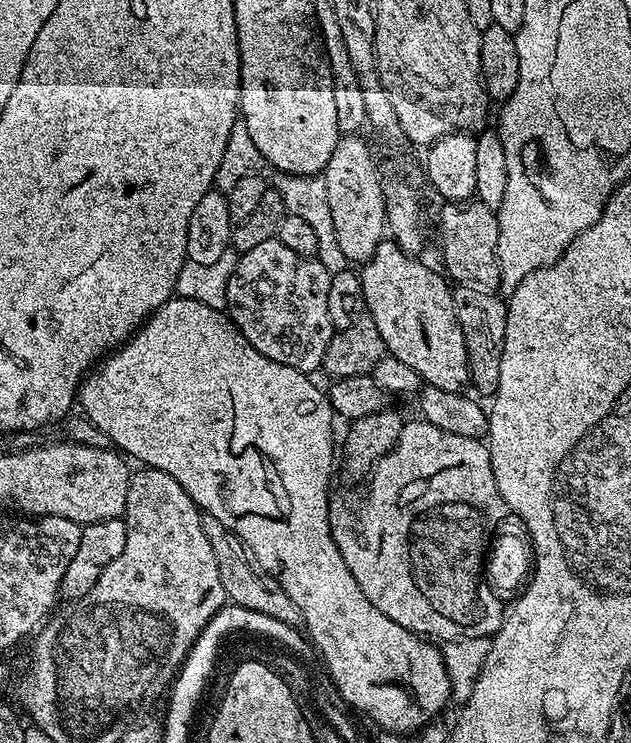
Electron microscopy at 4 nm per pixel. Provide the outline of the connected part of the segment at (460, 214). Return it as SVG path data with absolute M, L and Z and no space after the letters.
M479 202L445 203L443 207L440 212L440 252L444 255L443 271L447 279L459 286L470 286L470 290L499 293L498 234L500 231L496 212Z

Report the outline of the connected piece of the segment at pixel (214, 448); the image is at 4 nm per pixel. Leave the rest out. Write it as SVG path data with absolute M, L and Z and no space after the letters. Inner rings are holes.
M173 298L167 300L161 308L152 313L141 328L133 334L132 339L124 341L119 348L105 356L84 377L84 382L78 389L78 408L80 404L79 411L91 420L95 428L102 430L102 434L109 436L113 445L125 457L131 458L133 461L135 461L134 459L144 460L140 462L147 467L157 468L170 474L170 478L174 478L174 482L178 482L178 486L182 486L182 490L186 490L186 494L190 494L190 498L201 512L214 514L214 518L218 518L218 522L222 522L222 526L226 526L226 530L233 532L243 542L255 567L276 580L278 586L282 586L282 590L286 590L290 602L294 602L294 606L298 606L303 631L318 656L324 659L324 664L328 667L328 672L332 675L332 680L336 683L336 688L346 703L353 704L360 712L373 712L376 716L395 714L395 706L388 704L391 700L416 700L417 706L422 711L440 712L452 700L452 687L444 665L443 651L431 639L417 636L416 633L406 630L406 626L398 626L398 622L390 622L390 618L386 618L386 614L382 614L382 610L378 610L378 606L374 606L374 602L370 602L370 598L366 598L366 594L362 594L362 586L358 586L358 582L354 582L354 574L350 574L332 537L328 517L330 503L328 487L332 484L332 420L334 421L334 413L325 389L319 388L312 379L311 375L294 370L290 366L282 366L282 362L270 362L270 358L266 358L266 354L258 354L258 350L254 350L254 346L250 346L250 342L246 342L244 335L236 329L236 323L228 319L221 309L211 308L202 302Z

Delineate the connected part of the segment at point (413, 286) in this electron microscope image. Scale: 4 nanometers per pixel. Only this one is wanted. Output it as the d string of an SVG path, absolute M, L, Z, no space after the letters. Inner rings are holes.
M391 238L383 240L359 269L367 315L374 318L387 355L406 362L429 388L464 392L470 384L466 338L462 326L458 326L458 318L454 318L449 281L437 272L427 268L413 253L403 252Z

